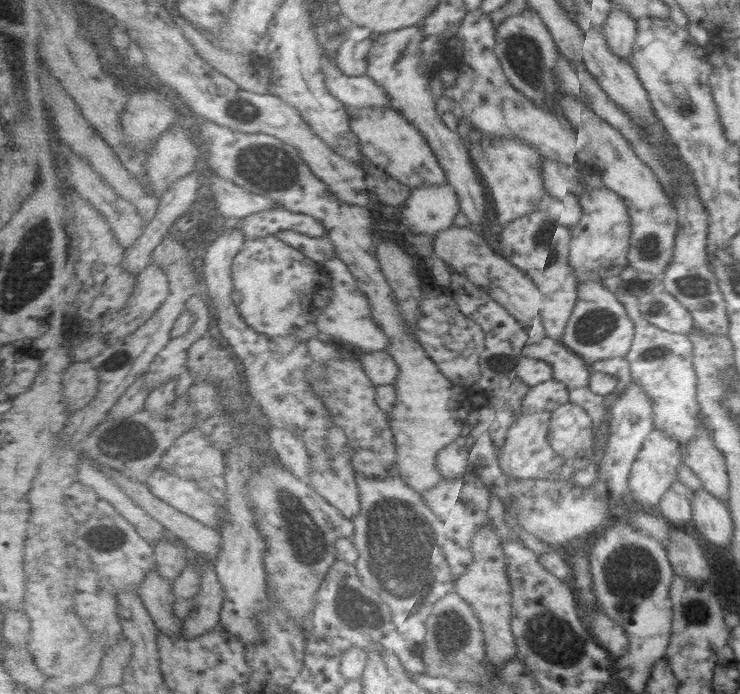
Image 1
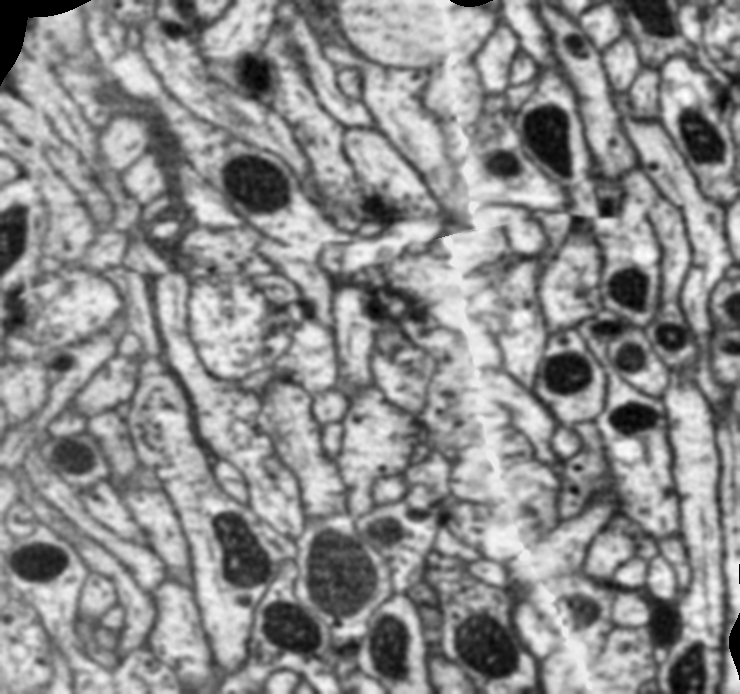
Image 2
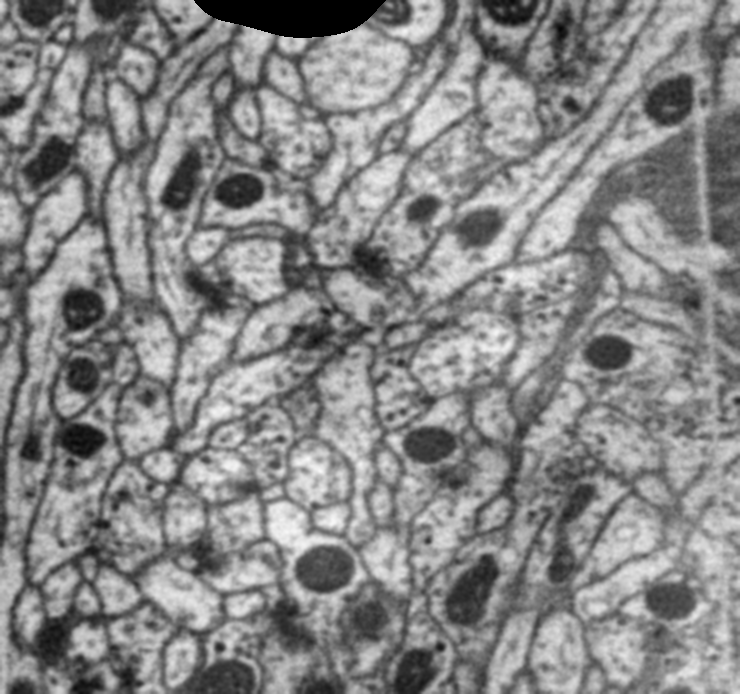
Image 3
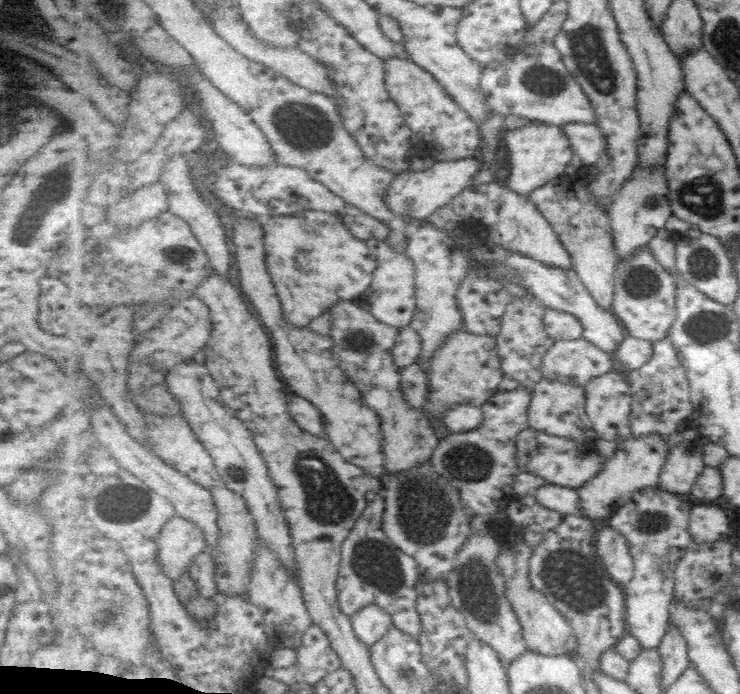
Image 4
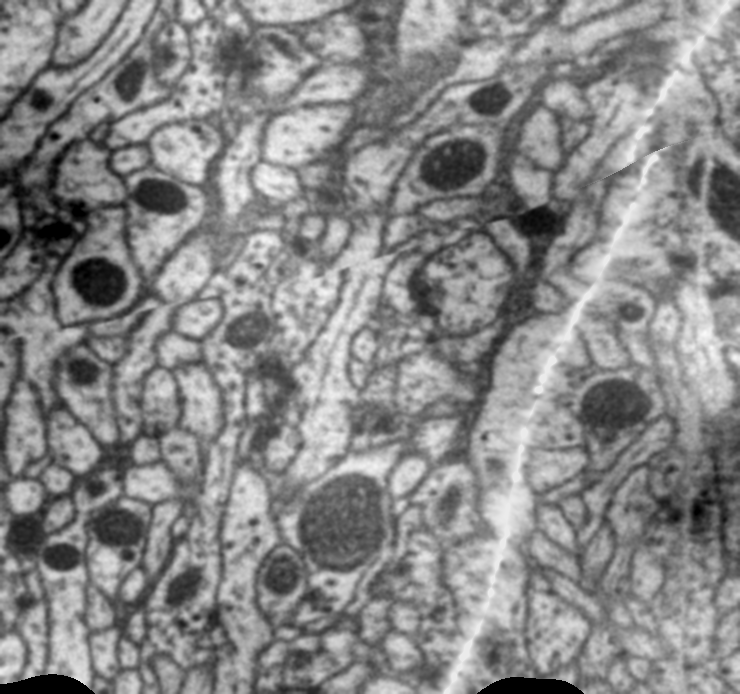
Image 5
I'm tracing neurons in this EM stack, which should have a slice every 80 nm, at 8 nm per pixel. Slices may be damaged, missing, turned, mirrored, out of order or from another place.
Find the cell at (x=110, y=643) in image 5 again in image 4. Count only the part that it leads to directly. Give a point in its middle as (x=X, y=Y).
(x=644, y=676)

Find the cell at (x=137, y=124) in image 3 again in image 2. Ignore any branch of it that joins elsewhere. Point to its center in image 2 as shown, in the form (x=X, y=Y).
(x=621, y=60)

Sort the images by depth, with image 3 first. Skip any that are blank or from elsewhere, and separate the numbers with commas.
3, 4, 2, 1, 5

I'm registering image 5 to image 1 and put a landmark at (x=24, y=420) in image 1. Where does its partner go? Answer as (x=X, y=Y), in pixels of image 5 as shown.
(x=719, y=374)

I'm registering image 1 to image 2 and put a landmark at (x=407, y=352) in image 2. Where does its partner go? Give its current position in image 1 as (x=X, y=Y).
(x=461, y=327)

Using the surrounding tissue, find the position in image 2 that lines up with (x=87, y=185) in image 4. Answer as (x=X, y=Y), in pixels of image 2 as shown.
(x=40, y=237)

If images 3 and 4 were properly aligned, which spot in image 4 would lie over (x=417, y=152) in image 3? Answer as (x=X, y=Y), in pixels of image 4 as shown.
(x=363, y=48)

